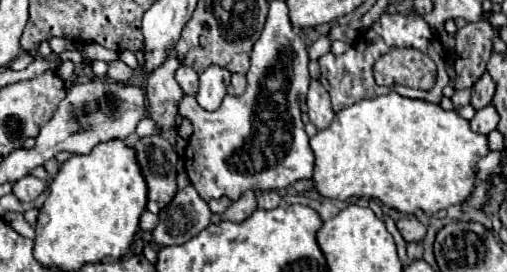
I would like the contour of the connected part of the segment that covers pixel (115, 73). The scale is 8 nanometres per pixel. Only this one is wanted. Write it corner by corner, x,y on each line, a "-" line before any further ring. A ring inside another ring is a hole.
115,60
115,62
109,64
109,72
107,72
107,76
109,76
111,80
117,80
117,82
127,82
127,80
133,76
133,70
131,70
125,62

